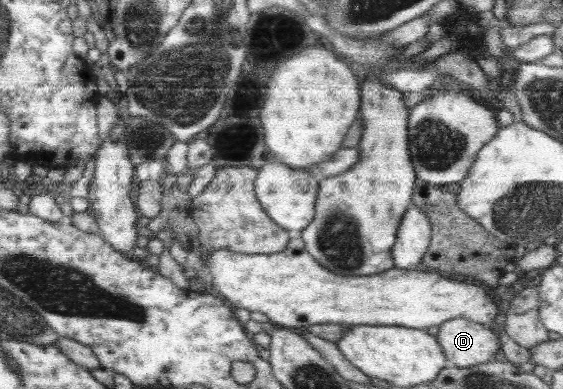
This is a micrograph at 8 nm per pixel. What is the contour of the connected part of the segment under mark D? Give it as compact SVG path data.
M460 317L438 325L435 337L449 365L458 368L488 362L495 358L500 348L494 327Z

